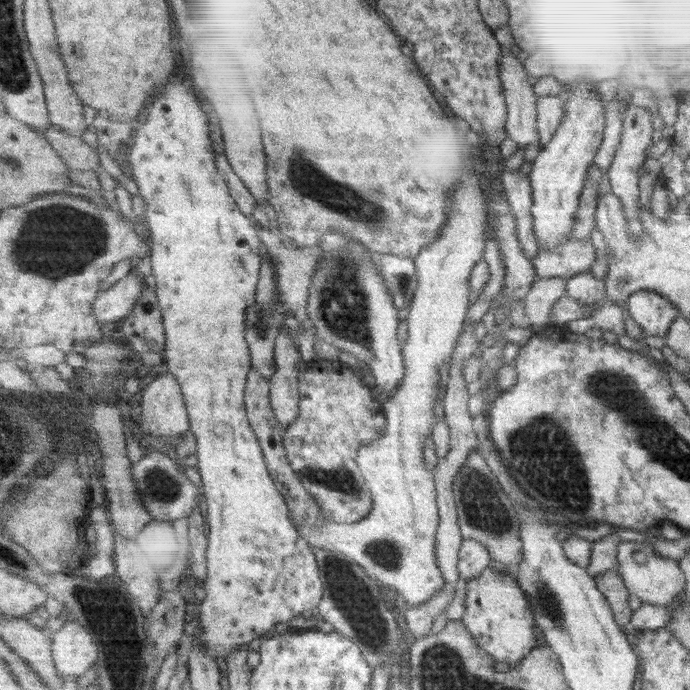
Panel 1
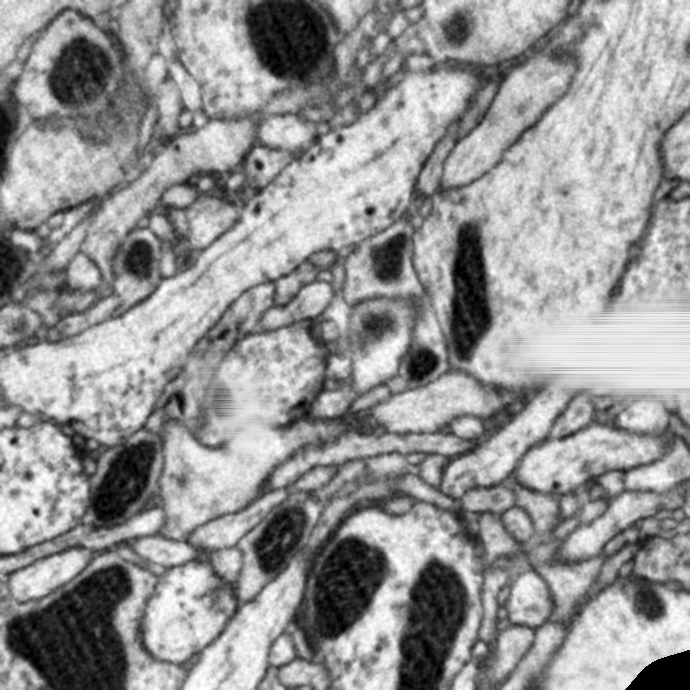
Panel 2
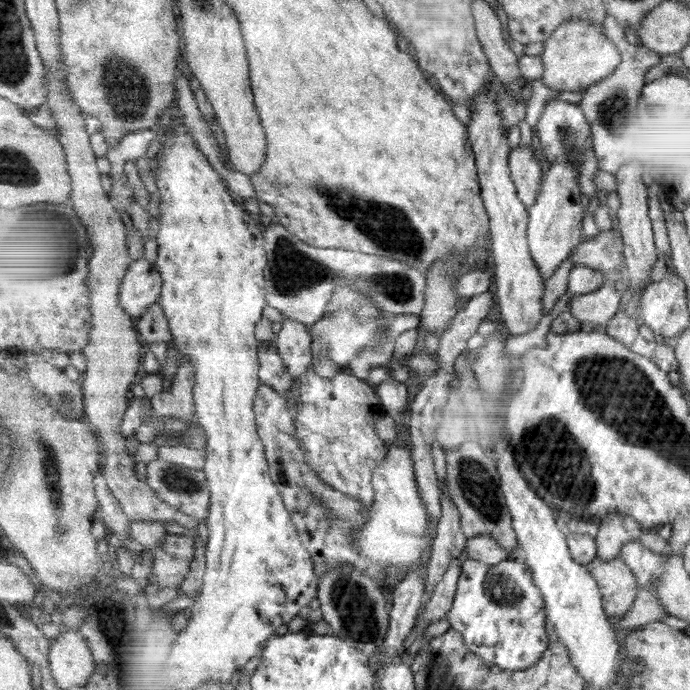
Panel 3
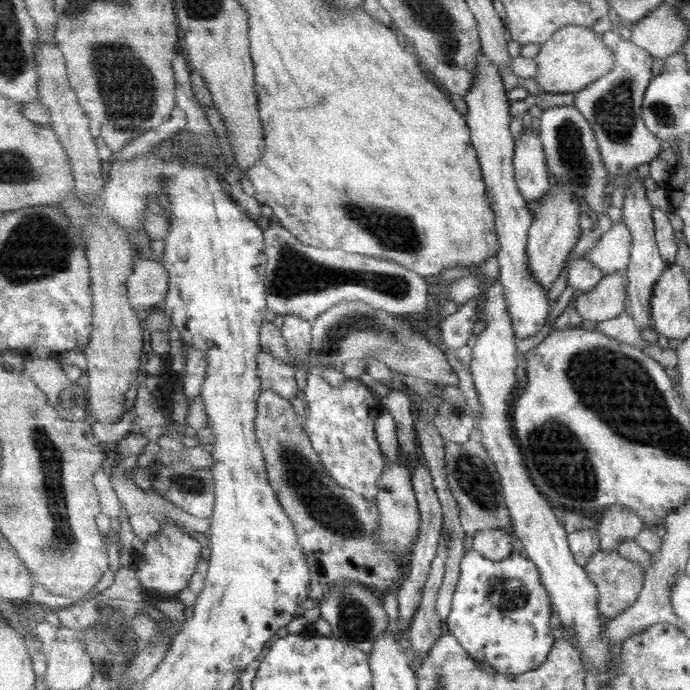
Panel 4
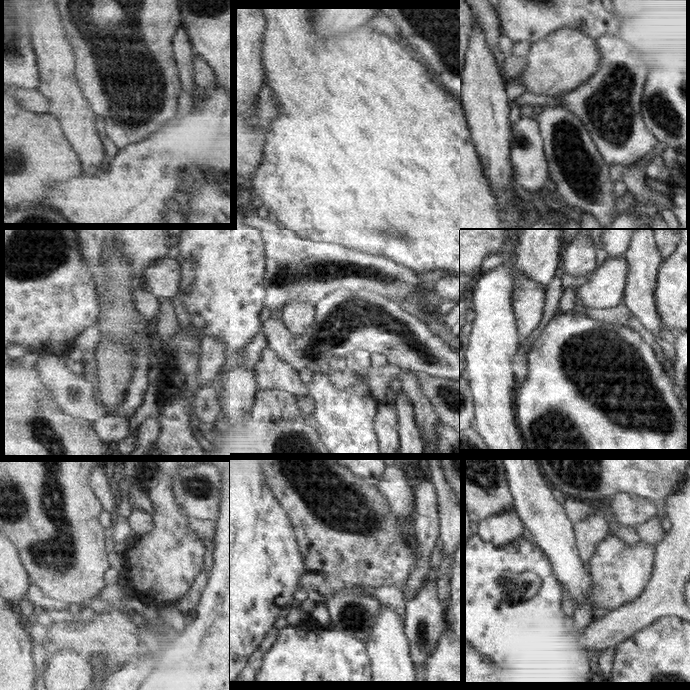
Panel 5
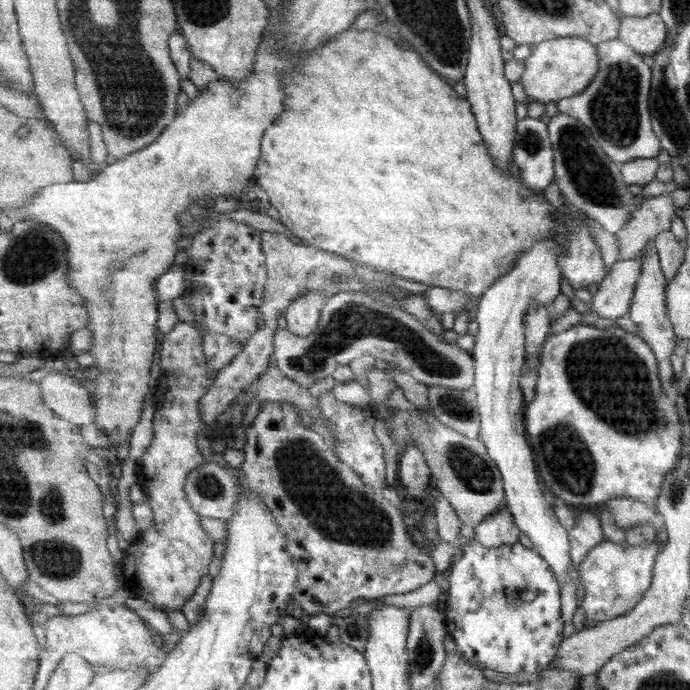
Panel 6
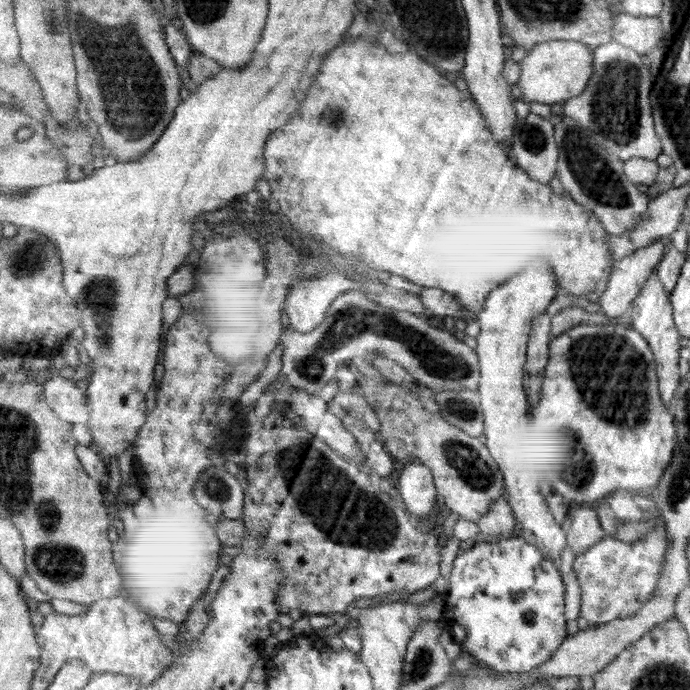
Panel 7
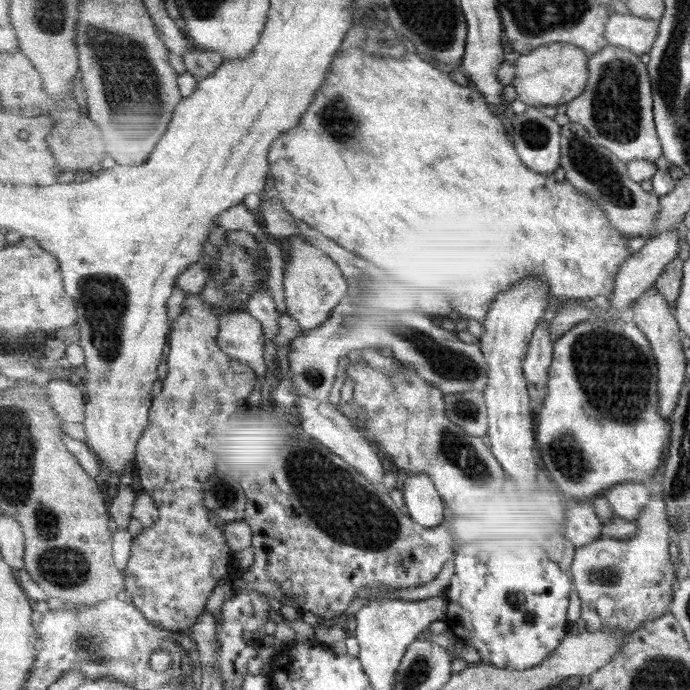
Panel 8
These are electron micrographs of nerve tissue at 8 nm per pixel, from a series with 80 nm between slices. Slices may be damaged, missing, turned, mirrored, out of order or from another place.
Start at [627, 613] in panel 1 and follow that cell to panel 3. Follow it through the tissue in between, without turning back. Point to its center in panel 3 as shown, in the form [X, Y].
[620, 589]

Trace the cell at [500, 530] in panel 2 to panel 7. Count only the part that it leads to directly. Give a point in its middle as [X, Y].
[631, 275]

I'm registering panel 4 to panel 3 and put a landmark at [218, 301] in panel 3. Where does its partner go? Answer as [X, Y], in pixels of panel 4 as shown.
[218, 301]

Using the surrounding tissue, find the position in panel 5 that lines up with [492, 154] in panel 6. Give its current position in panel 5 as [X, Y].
[487, 151]

